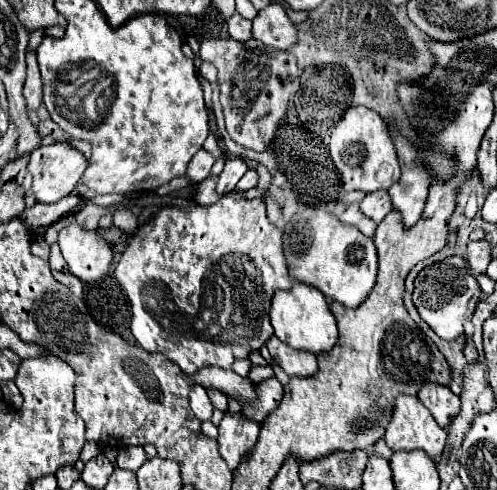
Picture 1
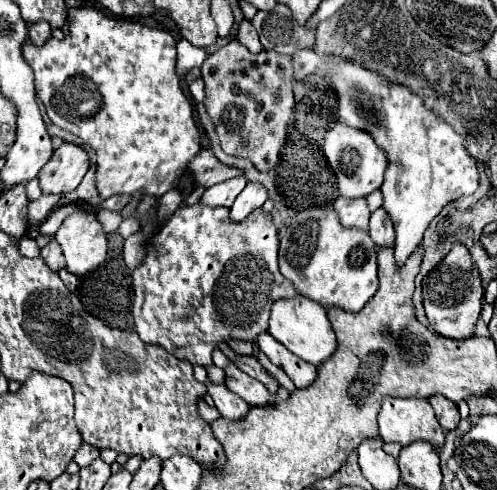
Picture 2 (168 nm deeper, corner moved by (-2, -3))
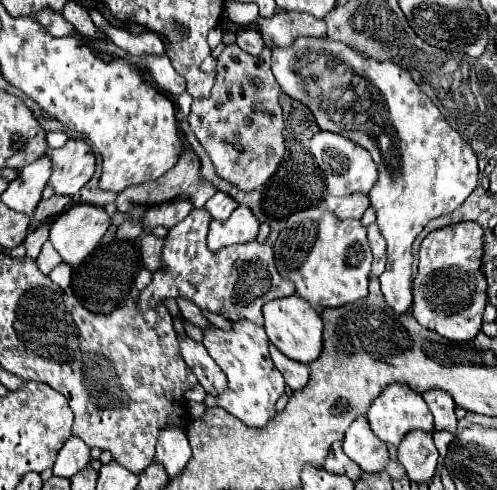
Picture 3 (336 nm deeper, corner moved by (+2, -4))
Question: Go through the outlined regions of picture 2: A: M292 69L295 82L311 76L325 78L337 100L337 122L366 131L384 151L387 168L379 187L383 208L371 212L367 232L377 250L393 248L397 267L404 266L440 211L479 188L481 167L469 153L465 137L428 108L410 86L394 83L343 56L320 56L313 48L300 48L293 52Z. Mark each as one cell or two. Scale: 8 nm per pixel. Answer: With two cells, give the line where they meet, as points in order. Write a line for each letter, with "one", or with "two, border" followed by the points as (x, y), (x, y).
A: two, border (383, 207), (392, 223), (394, 232), (393, 247)

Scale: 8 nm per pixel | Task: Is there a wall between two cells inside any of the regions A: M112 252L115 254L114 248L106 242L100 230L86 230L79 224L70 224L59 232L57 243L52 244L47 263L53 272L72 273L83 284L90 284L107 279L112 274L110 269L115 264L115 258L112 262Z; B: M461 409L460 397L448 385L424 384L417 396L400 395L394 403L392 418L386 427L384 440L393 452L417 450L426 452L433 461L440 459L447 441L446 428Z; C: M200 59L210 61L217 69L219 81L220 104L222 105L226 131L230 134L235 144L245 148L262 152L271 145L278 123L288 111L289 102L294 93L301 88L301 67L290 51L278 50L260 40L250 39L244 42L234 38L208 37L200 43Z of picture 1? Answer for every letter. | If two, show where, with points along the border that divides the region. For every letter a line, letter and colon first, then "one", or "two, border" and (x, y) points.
A: two, border (57, 242), (62, 257), (69, 272)
B: two, border (417, 396), (433, 419), (445, 429)
C: one

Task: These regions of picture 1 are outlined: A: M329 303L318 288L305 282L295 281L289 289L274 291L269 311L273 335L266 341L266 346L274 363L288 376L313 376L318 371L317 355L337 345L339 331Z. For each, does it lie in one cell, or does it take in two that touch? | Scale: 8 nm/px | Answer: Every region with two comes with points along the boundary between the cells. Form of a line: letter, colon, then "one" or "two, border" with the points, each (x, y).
A: two, border (272, 335), (275, 335), (291, 347), (305, 349), (316, 355)

